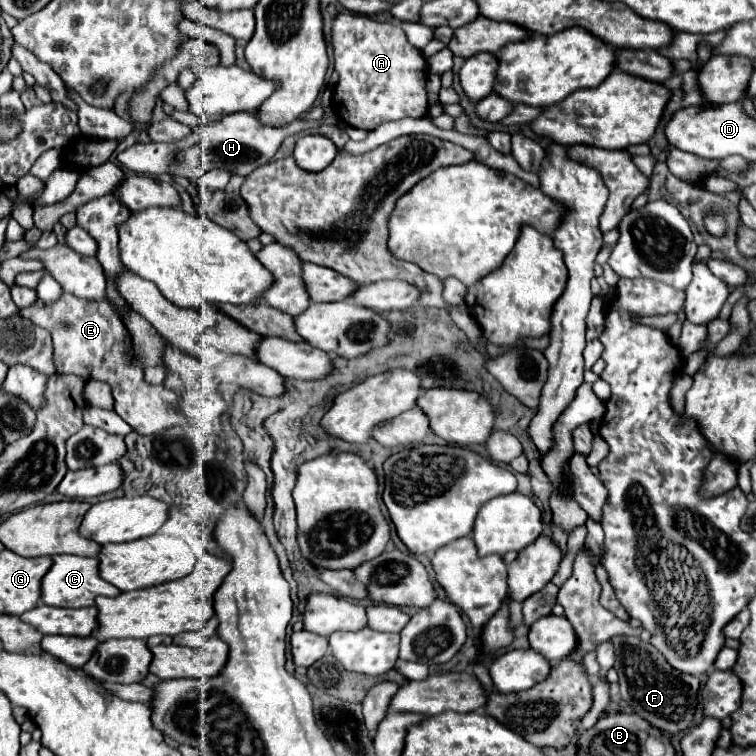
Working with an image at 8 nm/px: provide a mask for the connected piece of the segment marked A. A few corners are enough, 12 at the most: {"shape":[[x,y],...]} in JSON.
{"shape":[[331,26],[331,108],[371,132],[427,116],[427,60],[399,26]]}

